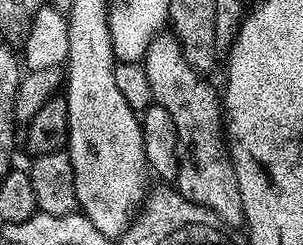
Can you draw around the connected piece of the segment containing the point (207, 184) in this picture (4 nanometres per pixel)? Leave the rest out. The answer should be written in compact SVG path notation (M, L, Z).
M168 32L157 33L144 53L142 67L152 89L151 101L170 112L174 128L178 132L178 172L175 189L187 202L206 208L215 214L225 227L240 226L244 221L242 196L238 192L238 180L228 159L226 134L222 129L222 102L212 91L207 77L193 70L184 59L184 53Z

